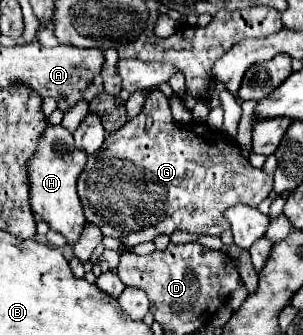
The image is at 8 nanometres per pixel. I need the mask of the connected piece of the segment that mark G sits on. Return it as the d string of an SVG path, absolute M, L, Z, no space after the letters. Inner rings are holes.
M153 91L143 111L129 119L121 129L109 133L105 149L93 153L77 181L79 199L89 223L97 225L103 235L119 239L125 247L151 241L155 235L173 231L189 231L195 235L221 235L229 229L223 211L243 203L257 207L273 189L273 177L263 169L253 167L241 153L235 141L225 139L205 123L177 123L169 111L169 99L161 91Z

